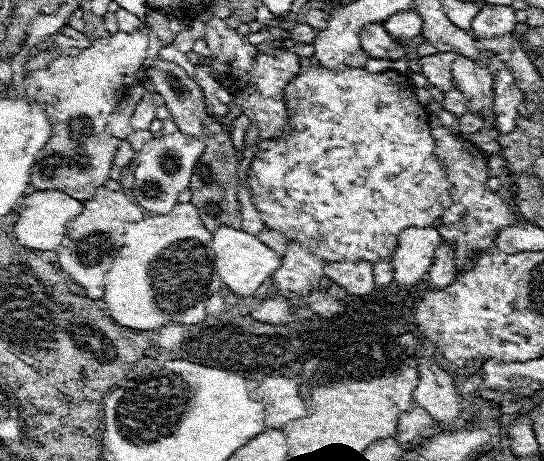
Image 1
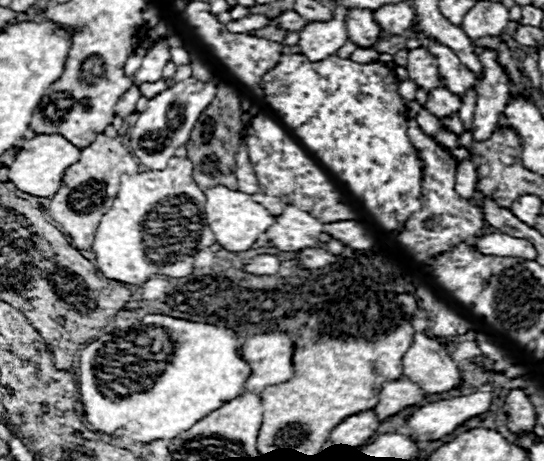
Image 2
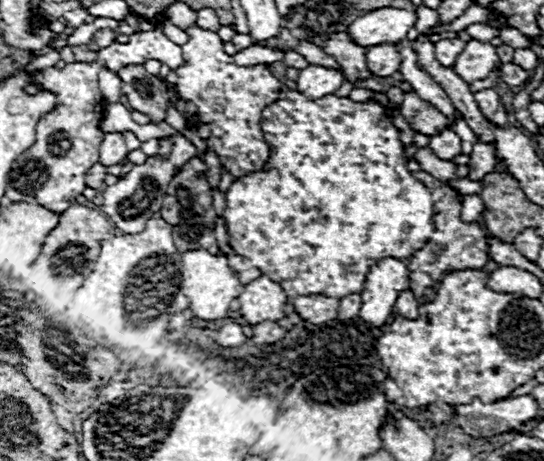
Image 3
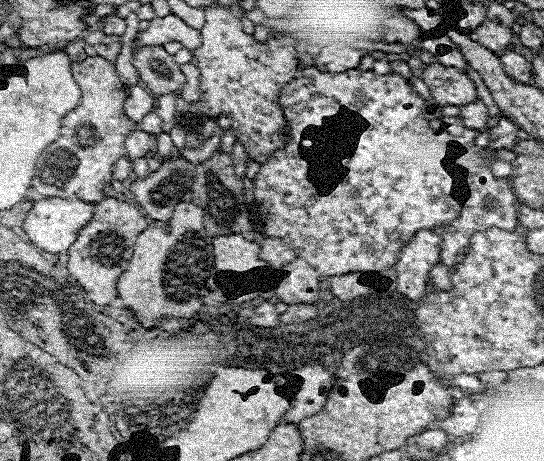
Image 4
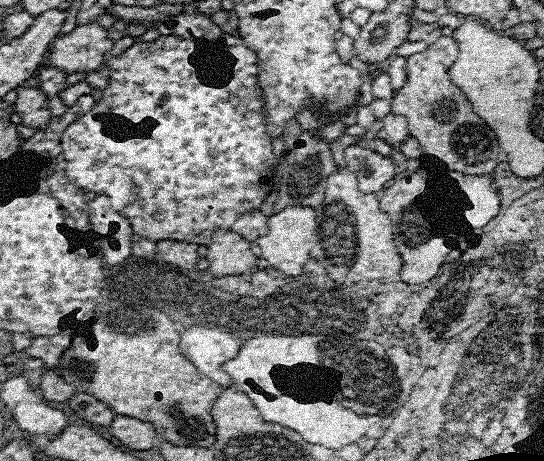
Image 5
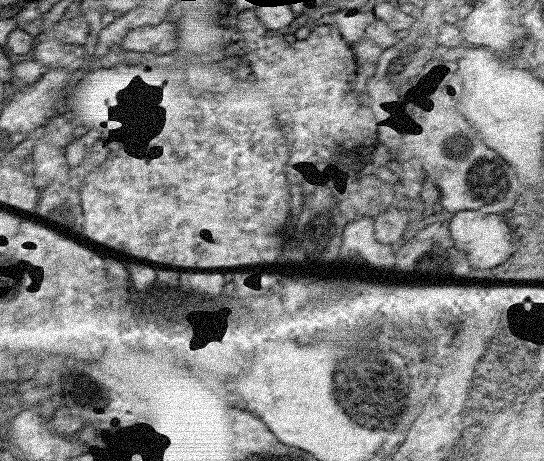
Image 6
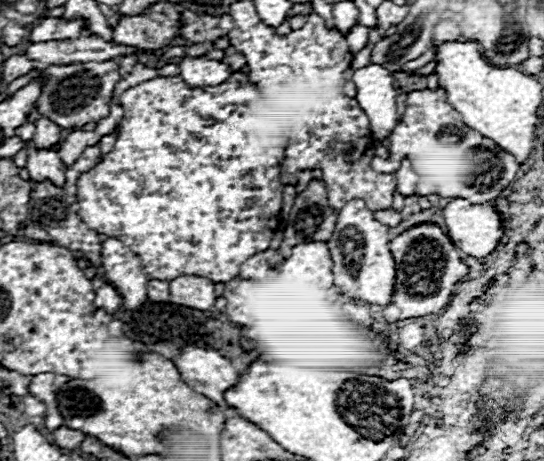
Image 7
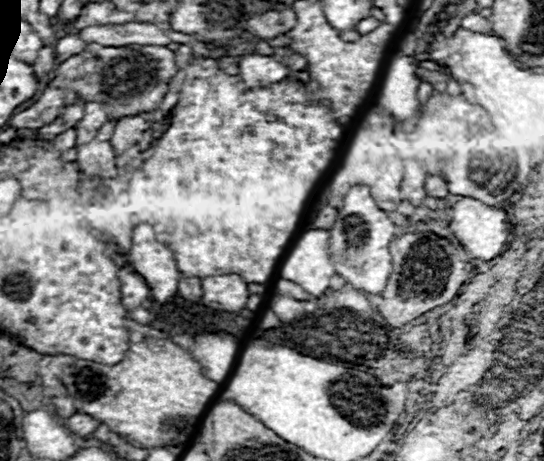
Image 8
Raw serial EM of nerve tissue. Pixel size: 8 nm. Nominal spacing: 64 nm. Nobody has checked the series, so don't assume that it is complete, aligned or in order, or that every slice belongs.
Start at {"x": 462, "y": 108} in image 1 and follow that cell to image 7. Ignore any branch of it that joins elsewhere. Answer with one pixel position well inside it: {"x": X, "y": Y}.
{"x": 46, "y": 135}

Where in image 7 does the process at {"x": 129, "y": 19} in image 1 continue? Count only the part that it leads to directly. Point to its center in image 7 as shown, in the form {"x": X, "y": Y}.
{"x": 444, "y": 31}

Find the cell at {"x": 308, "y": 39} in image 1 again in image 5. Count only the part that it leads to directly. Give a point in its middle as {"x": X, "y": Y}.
{"x": 211, "y": 6}

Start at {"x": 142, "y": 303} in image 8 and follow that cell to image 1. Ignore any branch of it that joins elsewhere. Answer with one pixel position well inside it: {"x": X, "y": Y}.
{"x": 444, "y": 272}

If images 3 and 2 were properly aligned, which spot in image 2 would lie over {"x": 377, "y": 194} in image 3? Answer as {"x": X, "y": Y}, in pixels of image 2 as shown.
{"x": 377, "y": 160}

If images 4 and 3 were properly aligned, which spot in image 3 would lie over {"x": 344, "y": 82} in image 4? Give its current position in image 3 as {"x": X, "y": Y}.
{"x": 322, "y": 109}

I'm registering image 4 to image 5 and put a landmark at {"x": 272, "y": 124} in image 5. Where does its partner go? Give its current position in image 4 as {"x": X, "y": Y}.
{"x": 259, "y": 156}

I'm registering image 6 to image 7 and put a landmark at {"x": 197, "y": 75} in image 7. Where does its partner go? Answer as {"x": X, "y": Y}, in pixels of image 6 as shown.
{"x": 202, "y": 86}

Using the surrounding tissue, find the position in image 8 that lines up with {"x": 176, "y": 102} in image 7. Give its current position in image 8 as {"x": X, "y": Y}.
{"x": 233, "y": 94}

